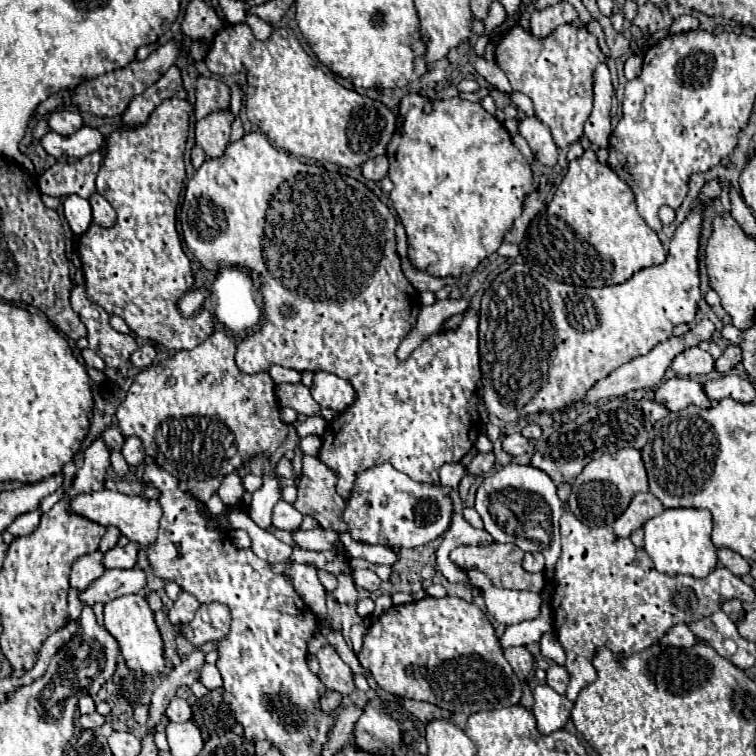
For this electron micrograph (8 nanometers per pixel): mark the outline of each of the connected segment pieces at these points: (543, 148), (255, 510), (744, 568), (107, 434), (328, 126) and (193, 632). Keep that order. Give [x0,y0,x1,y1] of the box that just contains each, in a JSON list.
[[519,118,557,166],[249,474,281,528],[719,548,749,576],[101,426,123,450],[205,24,395,168],[179,602,231,646]]

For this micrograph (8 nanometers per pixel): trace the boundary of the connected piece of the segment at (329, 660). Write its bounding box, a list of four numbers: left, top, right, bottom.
[317,646,355,696]

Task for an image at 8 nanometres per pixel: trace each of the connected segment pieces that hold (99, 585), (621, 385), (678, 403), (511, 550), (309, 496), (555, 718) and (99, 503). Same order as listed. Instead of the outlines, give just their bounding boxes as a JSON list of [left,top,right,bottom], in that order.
[[79,570,145,606],[583,318,715,404],[655,378,711,412],[453,542,543,590],[293,456,347,534],[533,684,573,734],[69,488,161,546]]

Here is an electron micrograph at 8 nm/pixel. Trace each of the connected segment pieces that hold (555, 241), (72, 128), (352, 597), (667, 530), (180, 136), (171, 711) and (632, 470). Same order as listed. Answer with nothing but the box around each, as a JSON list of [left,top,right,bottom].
[[519,136,665,288],[47,108,83,136],[331,574,357,604],[645,508,717,578],[79,98,213,350],[165,698,191,722],[567,448,647,526]]

